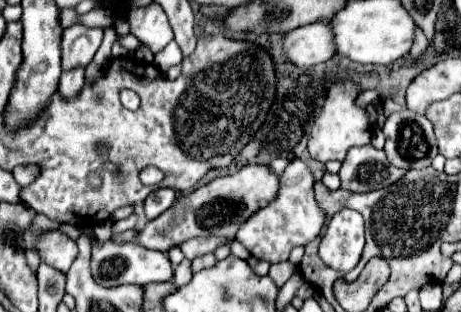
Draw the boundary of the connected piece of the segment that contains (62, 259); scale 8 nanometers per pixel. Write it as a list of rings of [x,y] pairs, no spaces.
[[[24,231],[17,237],[17,242],[22,249],[36,249],[42,261],[62,273],[68,273],[78,255],[78,247],[74,247],[74,241],[58,231],[50,231],[42,239],[34,239],[31,233]]]

